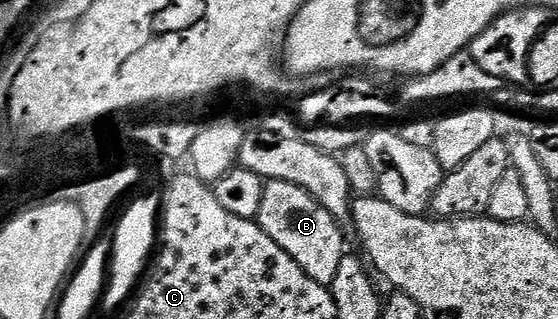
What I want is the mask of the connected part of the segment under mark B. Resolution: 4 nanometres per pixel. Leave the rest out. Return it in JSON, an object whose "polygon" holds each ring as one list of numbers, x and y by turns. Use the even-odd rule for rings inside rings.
{"polygon":[[266,181,257,223,265,234,269,234,269,238,273,238,273,242,277,242,277,246,281,246,281,250,285,250,285,254,289,254,289,258,293,258,293,262,297,262,297,266,301,266,301,270,305,270,305,274,309,274,309,278,313,278,313,282,330,286,333,278,337,278,337,266,341,266,341,258,345,254,343,232,339,229,342,227,340,221,335,220,333,214,329,214,329,210,317,202,317,198,313,198,313,194,293,182]]}

